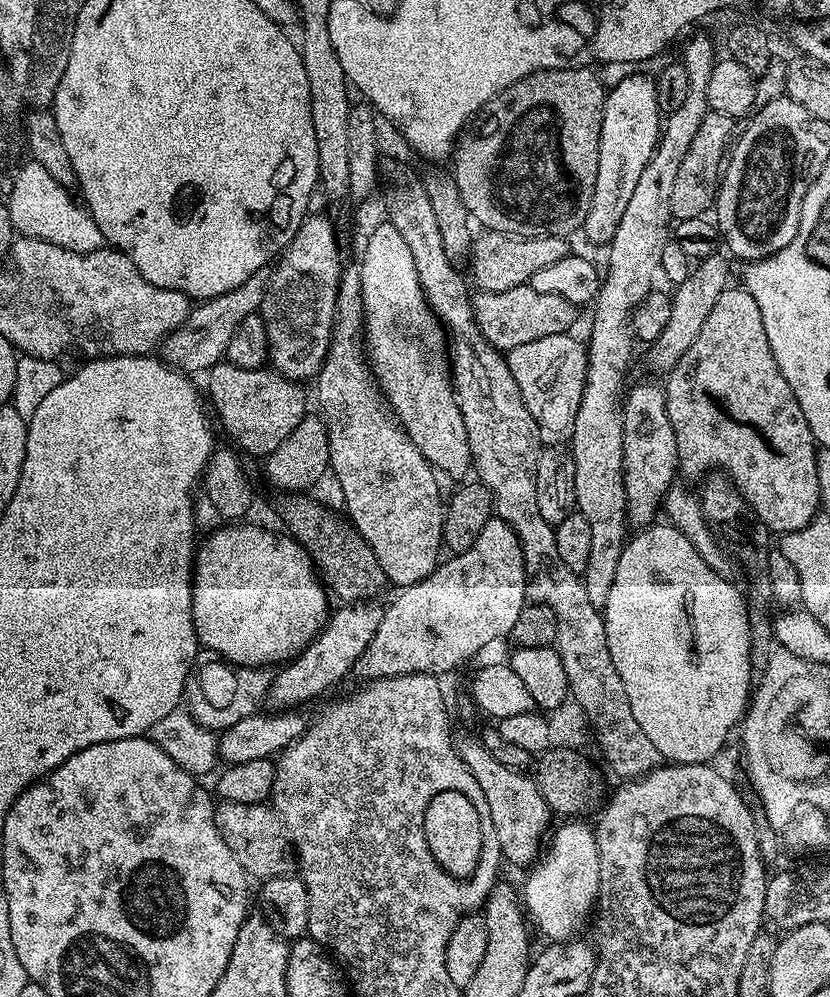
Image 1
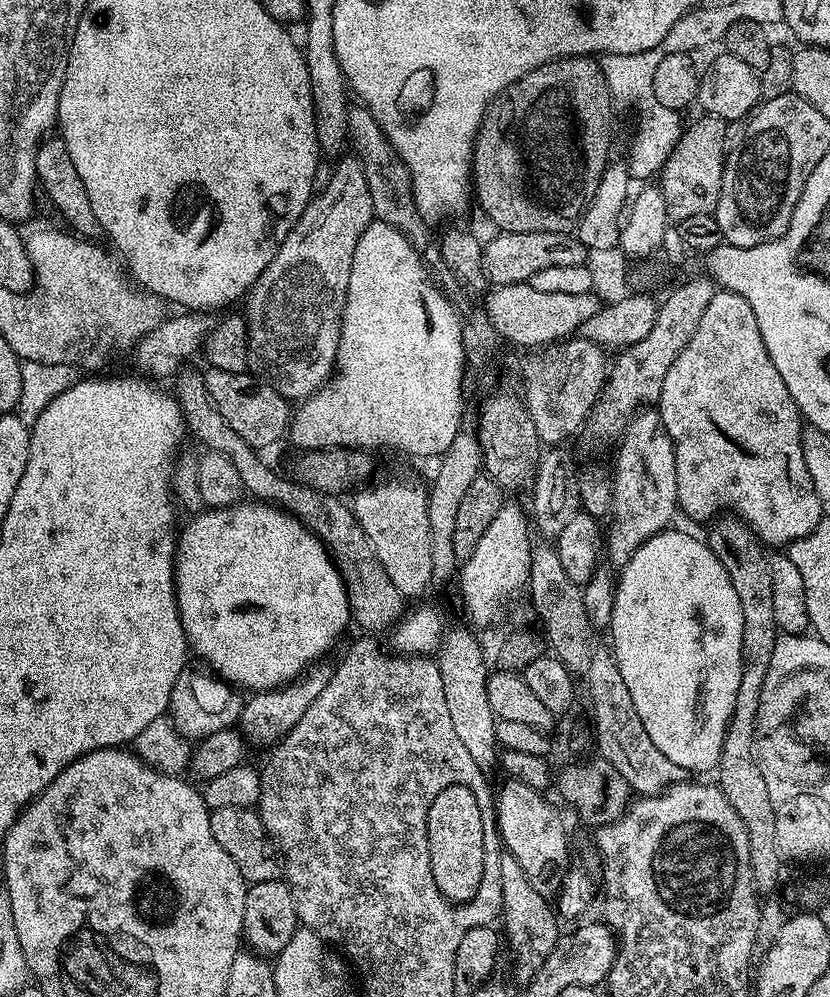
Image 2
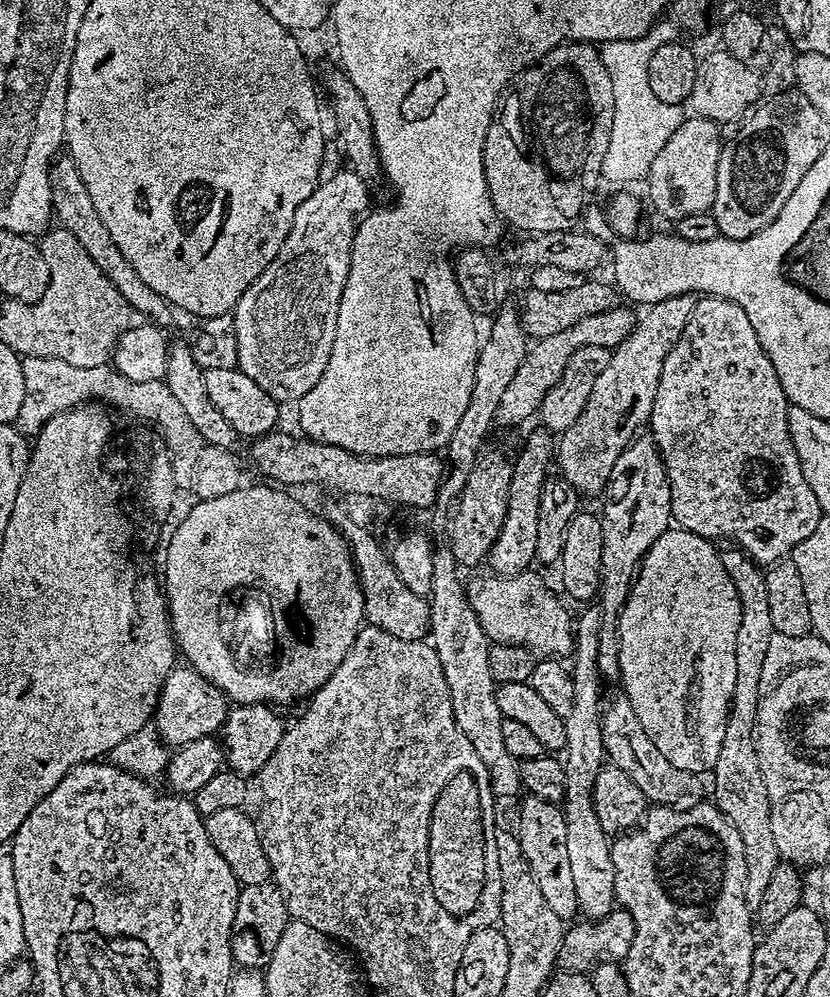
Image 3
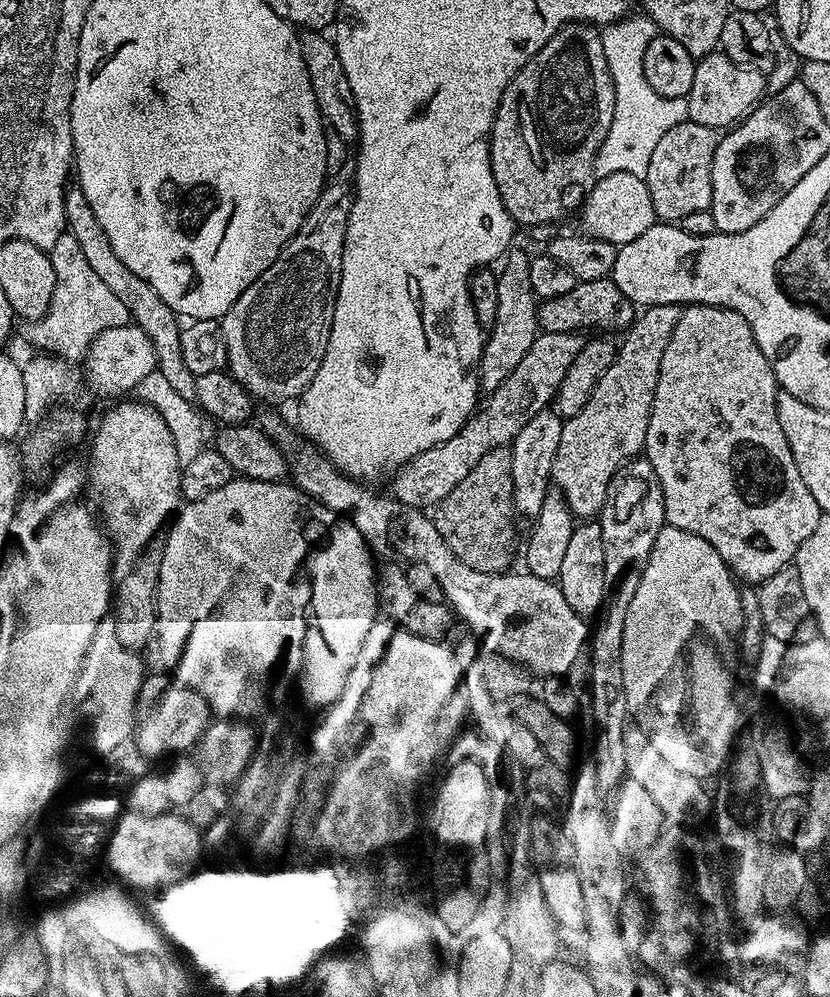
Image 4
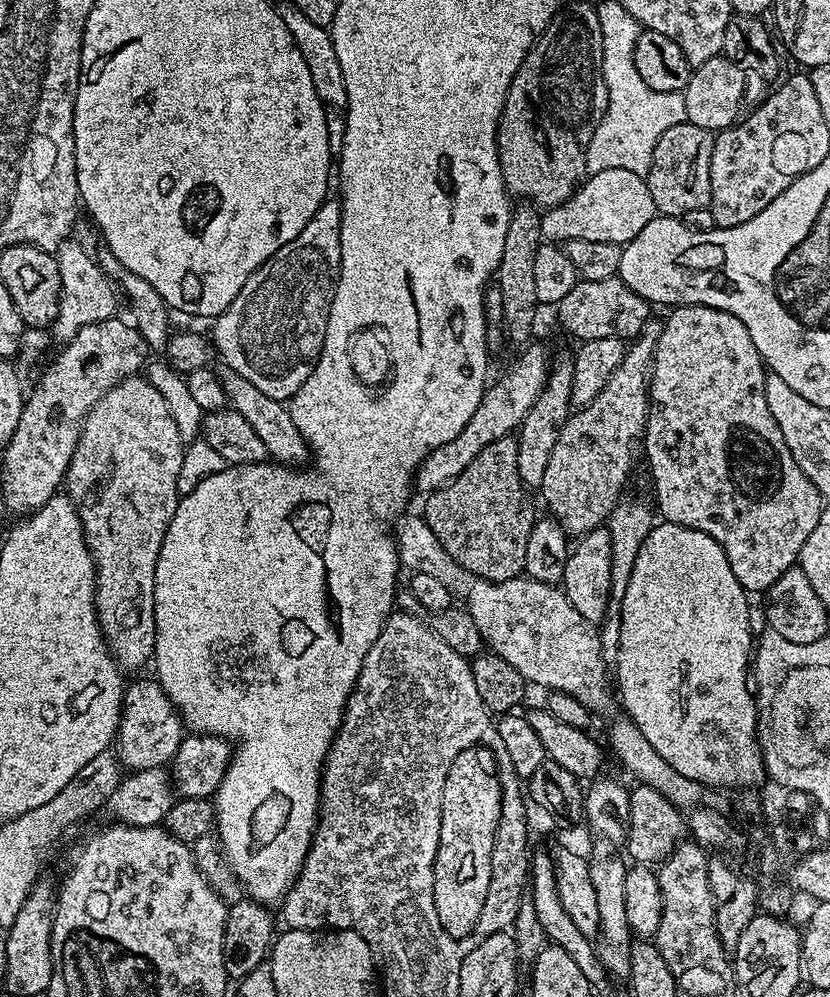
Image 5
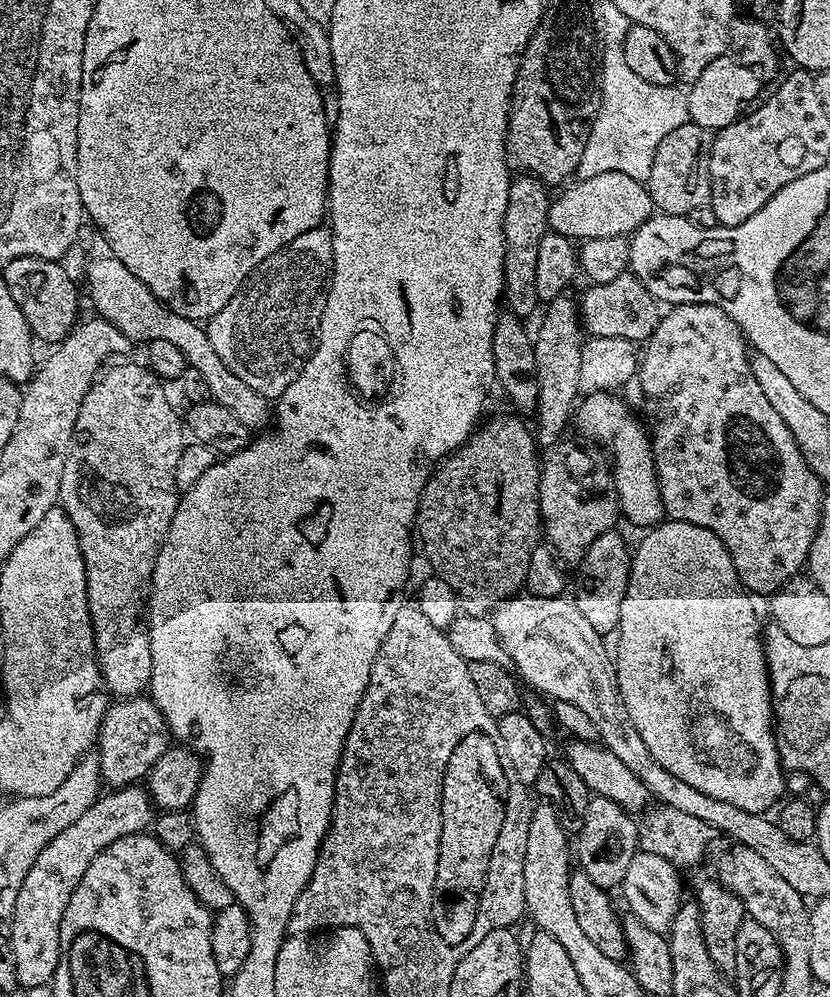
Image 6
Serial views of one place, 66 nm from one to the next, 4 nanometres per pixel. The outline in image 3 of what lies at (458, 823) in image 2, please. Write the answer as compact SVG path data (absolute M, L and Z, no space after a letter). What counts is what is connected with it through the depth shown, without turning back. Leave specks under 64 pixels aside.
M462 772L442 786L442 794L432 807L430 830L428 831L428 865L430 866L430 882L434 890L434 898L438 902L441 913L453 918L464 918L478 906L478 898L484 885L484 812L480 809L482 797L478 794L475 778L469 772Z

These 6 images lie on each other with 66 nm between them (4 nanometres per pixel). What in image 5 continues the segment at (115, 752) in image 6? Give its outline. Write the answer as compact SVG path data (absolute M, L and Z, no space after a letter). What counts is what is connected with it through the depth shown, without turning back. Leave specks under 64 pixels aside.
M155 679L136 680L124 689L124 705L120 711L120 729L115 743L120 744L118 760L125 769L137 772L171 765L178 746L186 735L186 725L173 707L168 695Z

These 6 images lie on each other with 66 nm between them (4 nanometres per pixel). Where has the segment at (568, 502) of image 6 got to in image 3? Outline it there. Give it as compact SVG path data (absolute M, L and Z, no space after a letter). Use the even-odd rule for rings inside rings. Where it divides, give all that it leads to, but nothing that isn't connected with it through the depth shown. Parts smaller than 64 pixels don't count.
M675 296L647 305L639 313L634 330L617 348L598 374L582 414L574 418L574 426L559 433L554 460L559 475L567 478L581 497L598 497L608 487L608 479L618 456L629 443L641 435L640 427L647 425L654 410L654 394L658 394L658 378L662 378L662 362L674 350L674 342L682 338L690 314L694 314L697 297ZM644 312L644 313L643 313ZM560 464L560 468L559 468Z

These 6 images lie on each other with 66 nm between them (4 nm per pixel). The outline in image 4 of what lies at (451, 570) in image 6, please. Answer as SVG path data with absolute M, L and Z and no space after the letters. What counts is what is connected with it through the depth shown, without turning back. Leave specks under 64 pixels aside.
M508 448L490 450L442 498L442 502L434 509L434 519L438 534L450 546L453 554L466 566L474 566L474 570L483 572L507 572L513 567L512 547L516 544L516 528L512 523L518 520L512 491L514 482L510 478L510 451Z

